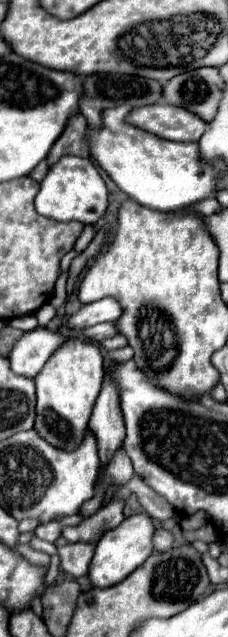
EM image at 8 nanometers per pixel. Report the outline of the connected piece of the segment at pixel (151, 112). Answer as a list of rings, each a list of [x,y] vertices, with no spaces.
[[[150,104],[134,108],[128,122],[138,128],[174,142],[198,142],[208,130],[208,122],[200,120],[194,112],[170,104]]]

